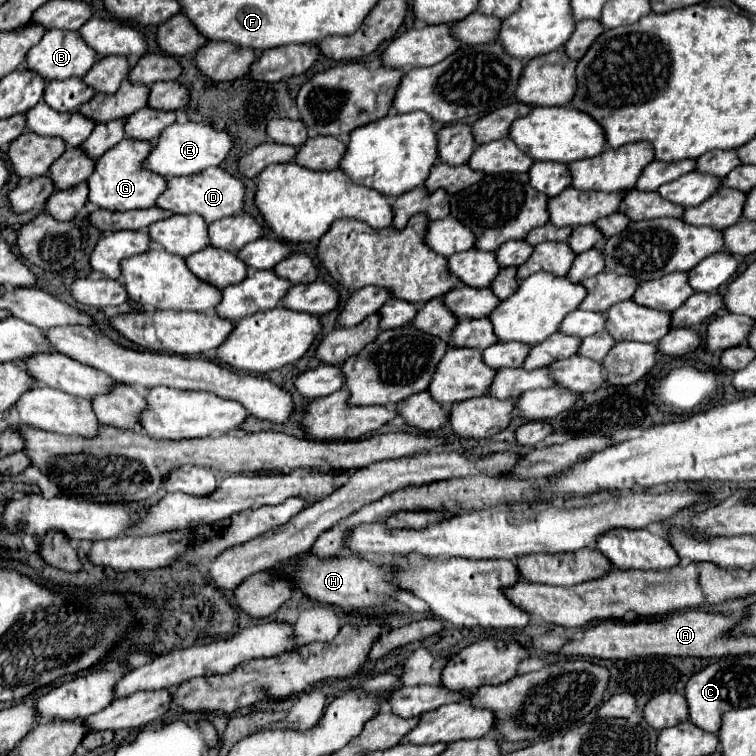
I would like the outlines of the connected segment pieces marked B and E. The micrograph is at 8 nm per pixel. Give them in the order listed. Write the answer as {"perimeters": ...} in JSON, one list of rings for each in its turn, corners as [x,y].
{"perimeters":[[[[46,30],[42,40],[28,50],[24,68],[34,74],[40,74],[46,82],[52,82],[52,80],[66,80],[66,78],[82,78],[96,60],[98,60],[96,52],[84,44],[78,32]]],[[[174,122],[170,128],[160,132],[158,142],[152,146],[152,152],[144,158],[144,170],[150,172],[192,172],[198,174],[208,166],[218,166],[232,148],[232,138],[226,132],[218,132],[208,124],[196,122]]]]}

